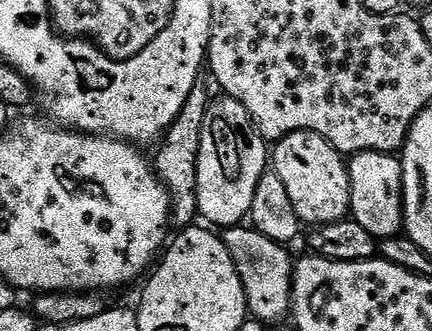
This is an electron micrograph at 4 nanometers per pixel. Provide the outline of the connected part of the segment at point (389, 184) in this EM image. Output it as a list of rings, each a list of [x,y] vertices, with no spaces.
[[[364,150],[352,155],[347,165],[351,184],[349,209],[353,221],[363,224],[363,228],[367,228],[367,232],[371,232],[375,239],[398,237],[405,224],[405,193],[400,157],[396,153]]]

